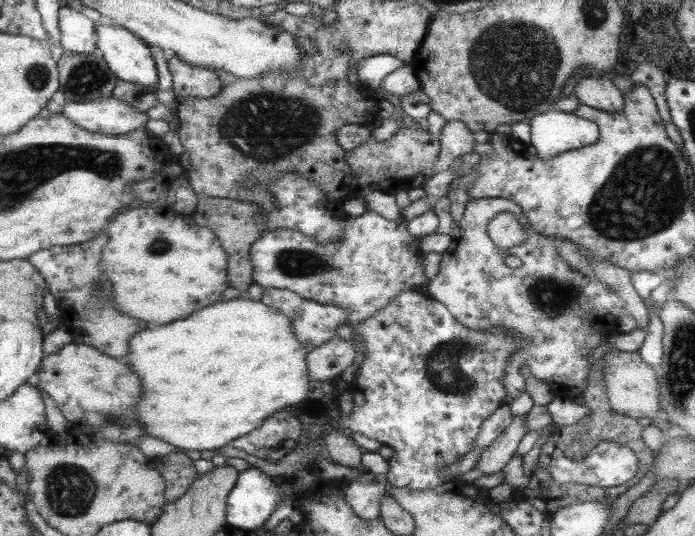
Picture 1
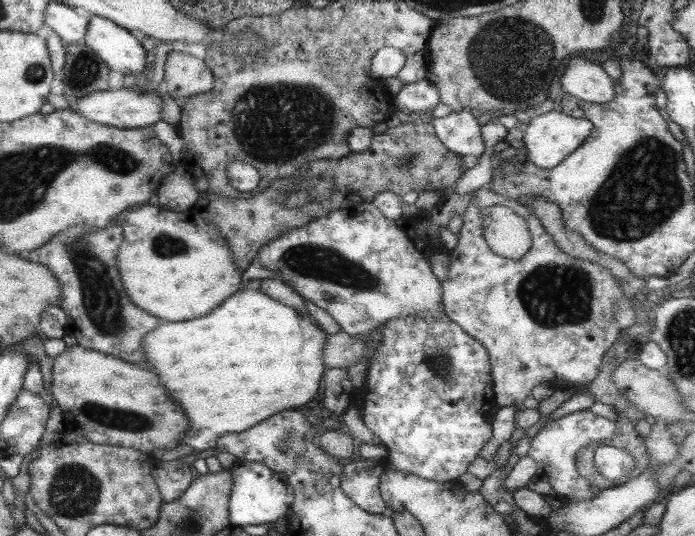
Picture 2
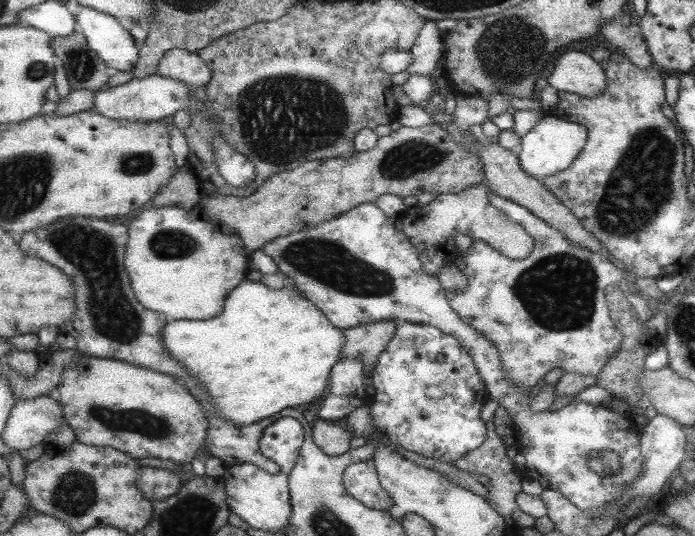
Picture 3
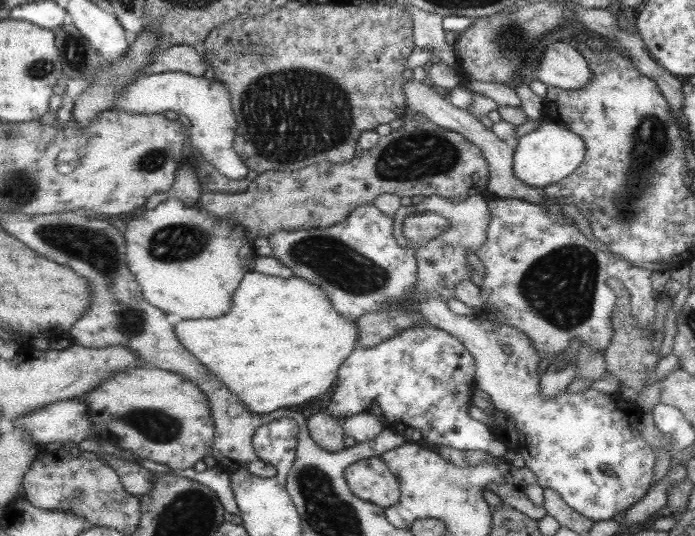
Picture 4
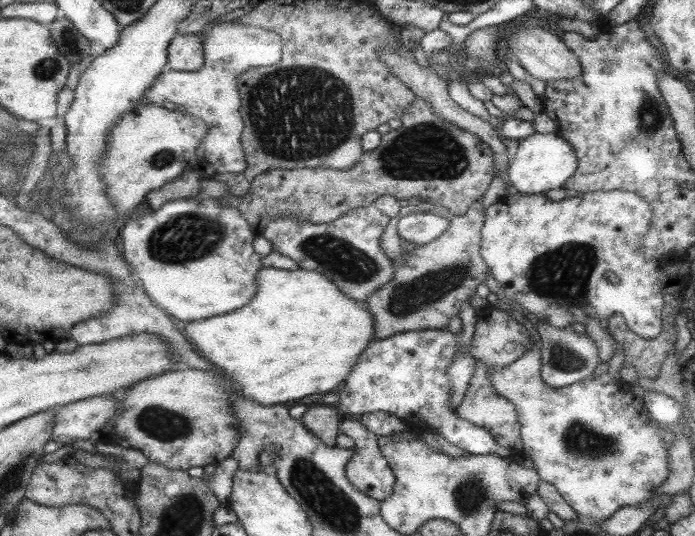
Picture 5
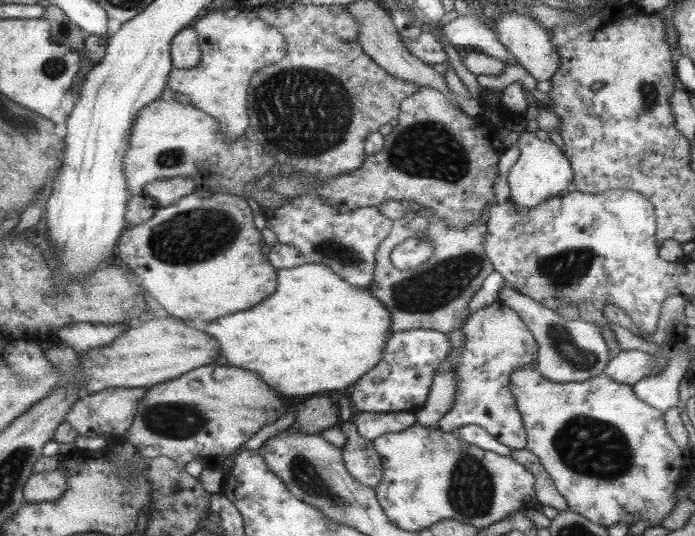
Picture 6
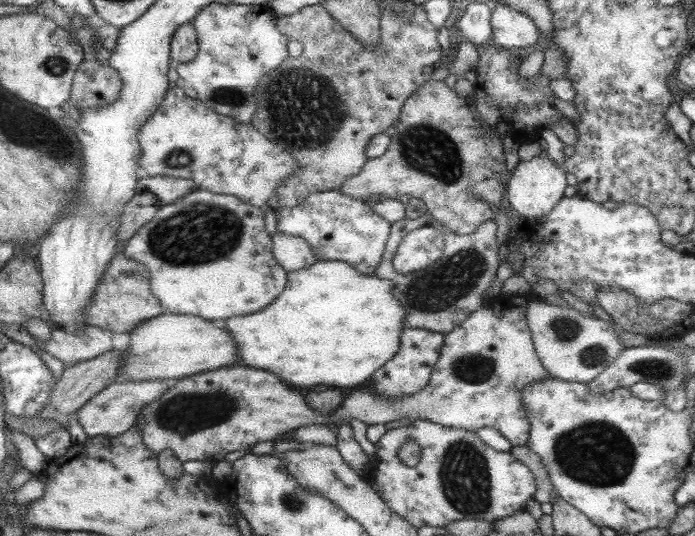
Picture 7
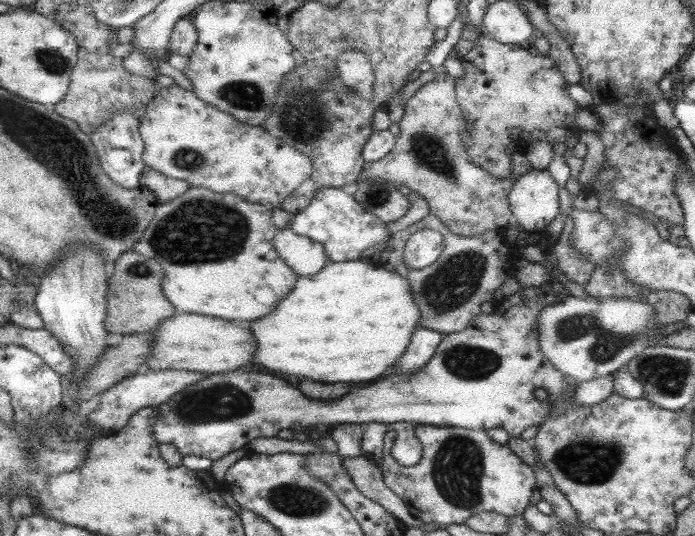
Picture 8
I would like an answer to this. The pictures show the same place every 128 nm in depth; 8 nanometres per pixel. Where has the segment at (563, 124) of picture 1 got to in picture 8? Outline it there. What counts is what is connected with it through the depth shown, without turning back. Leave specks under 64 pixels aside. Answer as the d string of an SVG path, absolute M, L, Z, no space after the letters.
M532 168L518 178L510 192L510 208L524 231L544 230L560 214L558 185L545 169Z

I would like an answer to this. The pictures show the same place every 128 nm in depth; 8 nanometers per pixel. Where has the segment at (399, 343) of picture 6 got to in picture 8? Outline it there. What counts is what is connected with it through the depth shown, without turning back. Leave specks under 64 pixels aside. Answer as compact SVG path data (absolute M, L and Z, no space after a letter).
M419 326L412 334L410 346L406 352L399 356L399 361L395 363L396 373L411 373L422 369L427 360L431 360L431 355L438 348L442 340L442 333L435 332L434 329Z

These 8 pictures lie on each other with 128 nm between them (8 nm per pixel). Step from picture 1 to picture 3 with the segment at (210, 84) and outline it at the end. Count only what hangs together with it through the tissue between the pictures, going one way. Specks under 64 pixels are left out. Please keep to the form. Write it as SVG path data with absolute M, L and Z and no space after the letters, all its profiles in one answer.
M174 48L165 51L159 58L155 74L171 77L171 80L179 80L190 89L199 85L205 85L210 78L210 69L195 52Z

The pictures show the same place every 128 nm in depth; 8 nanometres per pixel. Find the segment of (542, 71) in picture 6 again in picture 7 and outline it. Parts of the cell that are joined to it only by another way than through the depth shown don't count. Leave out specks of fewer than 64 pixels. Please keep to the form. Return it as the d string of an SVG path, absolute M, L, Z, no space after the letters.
M496 5L490 11L490 41L511 52L527 55L535 44L538 28L524 14L507 5Z

